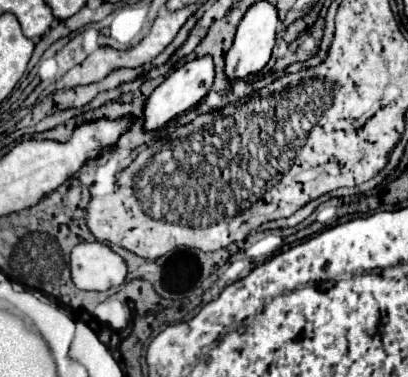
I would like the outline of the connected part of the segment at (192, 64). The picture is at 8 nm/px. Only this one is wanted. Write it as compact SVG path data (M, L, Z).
M195 58L185 62L181 68L177 68L171 76L165 78L165 82L161 86L157 86L151 96L147 98L145 106L143 106L143 116L145 116L145 124L143 130L145 132L155 132L159 128L163 128L169 120L173 120L175 116L185 114L187 110L195 108L199 104L199 100L209 92L211 82L213 82L213 60L211 58Z

